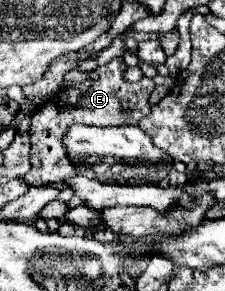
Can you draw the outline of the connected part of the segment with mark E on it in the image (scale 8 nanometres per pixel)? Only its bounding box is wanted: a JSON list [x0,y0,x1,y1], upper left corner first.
[24,58,154,186]

